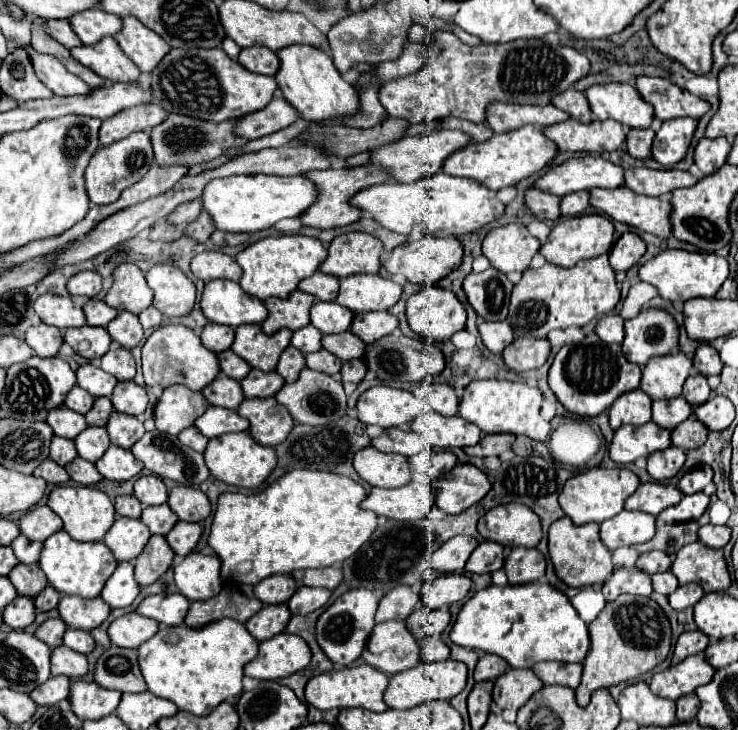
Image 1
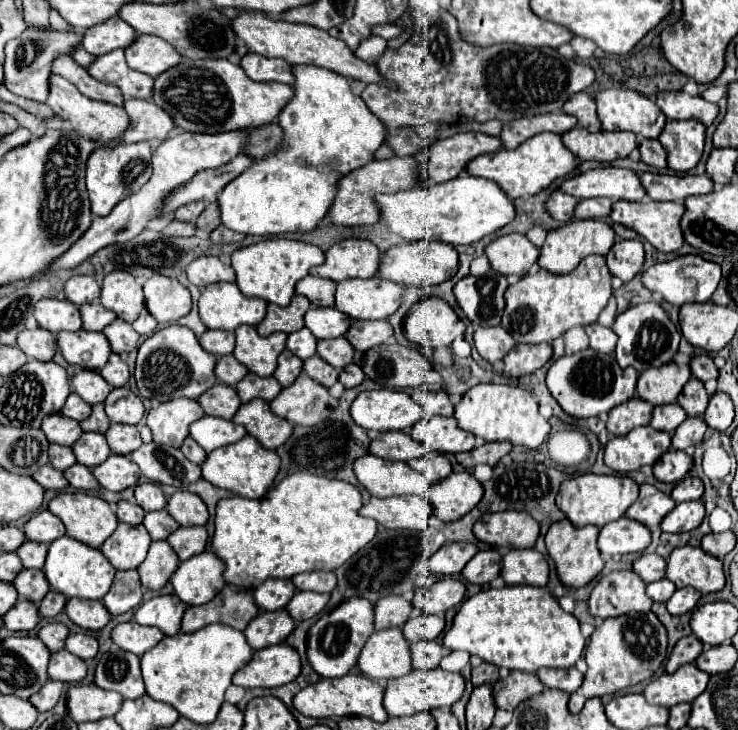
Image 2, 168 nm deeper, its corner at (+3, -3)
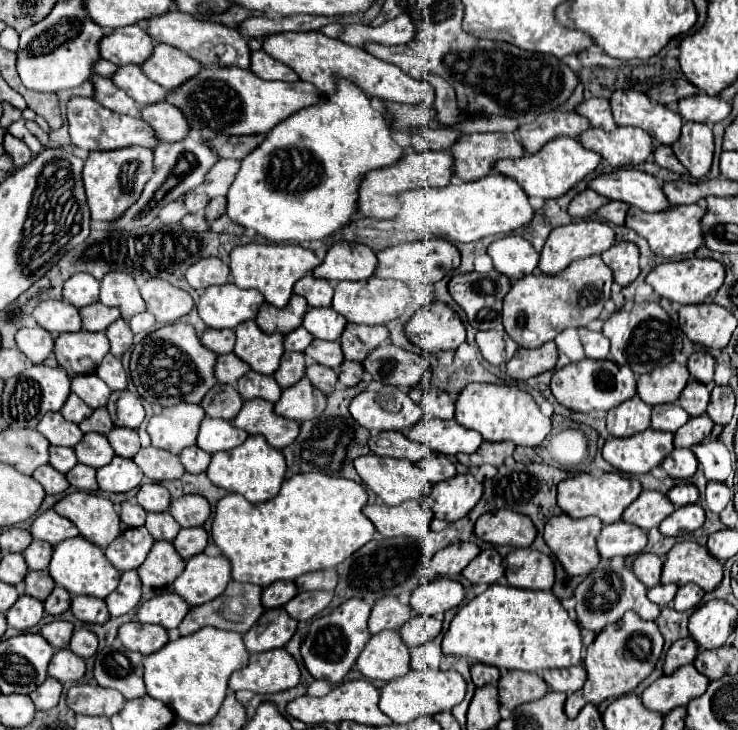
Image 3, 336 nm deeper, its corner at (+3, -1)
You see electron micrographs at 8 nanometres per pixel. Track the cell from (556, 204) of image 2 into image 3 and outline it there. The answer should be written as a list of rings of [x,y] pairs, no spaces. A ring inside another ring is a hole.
[[[586,189],[586,191],[580,191],[568,205],[568,213],[570,217],[580,217],[580,219],[586,219],[590,215],[596,213],[598,207],[602,207],[604,203],[608,203],[606,197],[594,193],[592,189]]]

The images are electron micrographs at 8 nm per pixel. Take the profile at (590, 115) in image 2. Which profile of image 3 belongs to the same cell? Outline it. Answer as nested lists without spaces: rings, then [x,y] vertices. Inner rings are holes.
[[[598,97],[586,99],[576,107],[576,113],[586,117],[592,127],[598,127],[598,129],[604,129],[604,131],[614,131],[618,127],[612,119],[610,103],[606,99],[598,99]]]

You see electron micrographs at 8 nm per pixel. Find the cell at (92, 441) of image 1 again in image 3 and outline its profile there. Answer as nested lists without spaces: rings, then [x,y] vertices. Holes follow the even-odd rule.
[[[86,433],[82,437],[82,441],[74,447],[74,451],[76,451],[76,457],[80,463],[94,467],[94,469],[104,467],[114,457],[114,449],[110,447],[108,439],[98,433]]]

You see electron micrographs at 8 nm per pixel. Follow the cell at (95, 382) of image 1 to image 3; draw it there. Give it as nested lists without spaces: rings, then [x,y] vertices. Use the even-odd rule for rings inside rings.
[[[94,373],[72,377],[72,391],[92,409],[104,407],[110,397],[110,387],[102,379],[98,379]]]

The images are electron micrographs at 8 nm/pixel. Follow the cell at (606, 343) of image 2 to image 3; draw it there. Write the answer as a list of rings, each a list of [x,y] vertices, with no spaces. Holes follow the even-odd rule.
[[[580,327],[578,335],[582,339],[586,357],[590,357],[590,359],[606,359],[608,357],[610,341],[604,337],[602,331],[590,331],[586,327]]]

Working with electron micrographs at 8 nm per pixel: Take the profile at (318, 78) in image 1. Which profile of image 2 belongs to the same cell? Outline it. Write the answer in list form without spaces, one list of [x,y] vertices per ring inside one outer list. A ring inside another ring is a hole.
[[[314,65],[292,67],[292,73],[296,77],[294,97],[278,115],[278,125],[284,131],[278,153],[270,153],[260,161],[254,161],[252,167],[230,181],[218,197],[222,223],[232,231],[262,237],[314,231],[334,203],[338,181],[350,171],[374,161],[376,149],[386,141],[384,123],[372,111],[368,111],[366,103],[358,95],[350,91],[350,81],[346,77]]]

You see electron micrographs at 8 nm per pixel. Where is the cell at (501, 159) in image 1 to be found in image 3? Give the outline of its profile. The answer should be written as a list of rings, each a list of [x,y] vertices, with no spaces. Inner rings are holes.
[[[558,137],[554,141],[548,141],[538,153],[524,155],[520,159],[502,159],[494,163],[492,171],[506,175],[524,189],[528,197],[540,197],[540,199],[556,199],[564,195],[570,187],[574,187],[580,179],[584,179],[588,173],[592,173],[600,163],[600,155],[594,151],[584,149],[576,139],[572,137]]]

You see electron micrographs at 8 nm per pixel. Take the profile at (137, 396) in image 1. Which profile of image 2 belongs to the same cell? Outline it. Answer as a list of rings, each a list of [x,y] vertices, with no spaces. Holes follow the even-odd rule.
[[[128,387],[112,389],[110,395],[104,401],[106,415],[112,423],[126,423],[126,425],[138,425],[144,417],[144,405],[138,395],[134,395]]]

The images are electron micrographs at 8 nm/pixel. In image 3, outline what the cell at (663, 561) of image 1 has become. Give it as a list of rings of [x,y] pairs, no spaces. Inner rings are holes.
[[[640,553],[632,565],[632,571],[640,581],[650,589],[660,583],[660,573],[662,573],[662,559],[650,555],[650,553]]]

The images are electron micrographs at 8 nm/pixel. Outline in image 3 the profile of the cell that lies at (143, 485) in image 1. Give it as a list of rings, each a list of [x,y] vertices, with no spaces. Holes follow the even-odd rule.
[[[146,483],[138,489],[136,501],[146,509],[146,511],[166,511],[170,505],[170,493],[164,485],[160,483]]]

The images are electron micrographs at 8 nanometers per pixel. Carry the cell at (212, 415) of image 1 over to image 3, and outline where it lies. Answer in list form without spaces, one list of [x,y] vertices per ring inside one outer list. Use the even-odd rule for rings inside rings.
[[[204,417],[198,431],[198,447],[206,453],[228,451],[246,441],[248,433],[244,429],[234,427],[230,421],[218,421],[212,417]]]

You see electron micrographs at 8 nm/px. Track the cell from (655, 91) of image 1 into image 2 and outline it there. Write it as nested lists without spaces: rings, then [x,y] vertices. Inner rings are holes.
[[[684,91],[678,93],[660,93],[656,97],[658,107],[668,119],[696,119],[704,125],[712,125],[718,117],[718,105],[702,97],[690,97]]]

